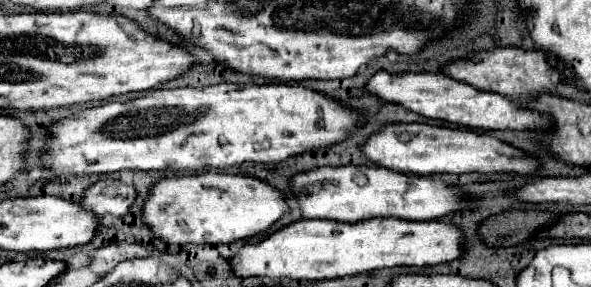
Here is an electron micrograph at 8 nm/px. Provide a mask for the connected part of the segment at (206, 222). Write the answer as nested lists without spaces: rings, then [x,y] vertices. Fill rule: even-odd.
[[[202,173],[154,181],[142,207],[142,221],[166,245],[232,243],[266,231],[286,209],[282,193],[256,177]]]

